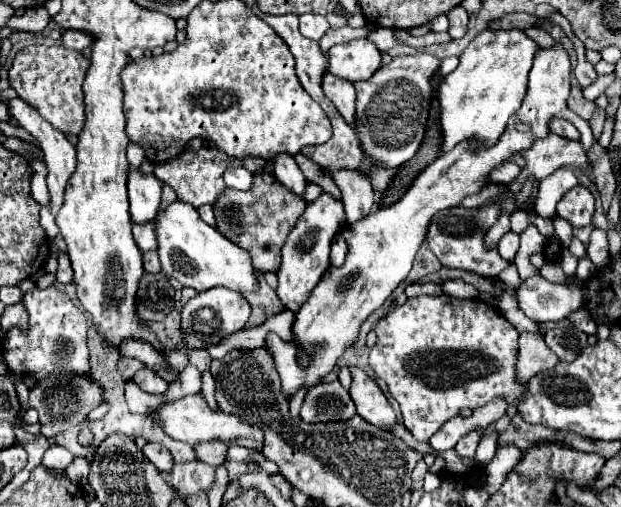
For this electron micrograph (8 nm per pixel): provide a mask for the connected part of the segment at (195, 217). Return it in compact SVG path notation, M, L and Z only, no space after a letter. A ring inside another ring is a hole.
M177 199L165 209L159 209L155 217L155 235L163 273L177 279L185 287L207 291L221 285L239 293L257 289L257 279L249 255L223 237L217 229L207 225L193 205Z

